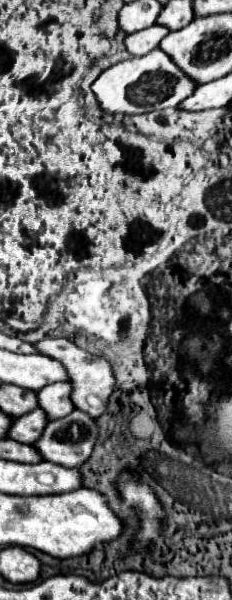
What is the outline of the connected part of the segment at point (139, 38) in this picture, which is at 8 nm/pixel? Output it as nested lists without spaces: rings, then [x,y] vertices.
[[[152,25],[140,33],[132,33],[124,39],[124,45],[128,49],[128,53],[132,57],[142,57],[146,53],[150,53],[152,49],[158,47],[158,43],[168,35],[168,29],[166,27],[160,27],[160,25]]]

